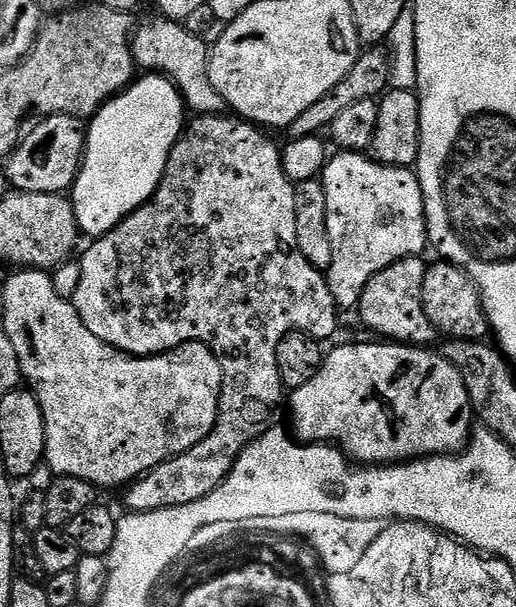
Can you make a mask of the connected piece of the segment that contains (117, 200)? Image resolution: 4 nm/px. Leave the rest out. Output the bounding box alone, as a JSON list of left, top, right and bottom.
[69,74,185,238]

